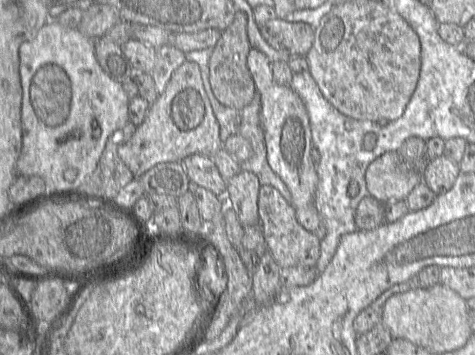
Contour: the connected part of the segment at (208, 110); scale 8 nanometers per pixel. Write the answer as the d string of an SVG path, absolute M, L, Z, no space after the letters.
M185 61L172 73L164 92L150 105L134 135L118 146L117 153L134 177L139 178L159 163L181 162L192 154L213 159L221 148L220 126L205 92L199 65Z

